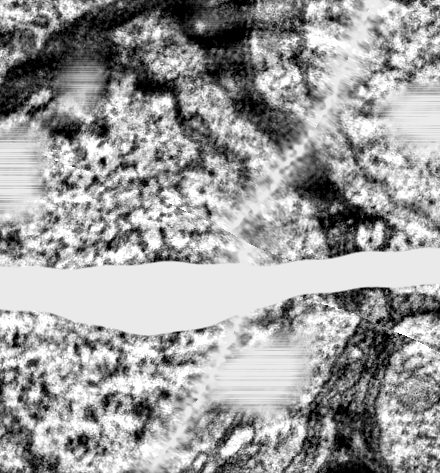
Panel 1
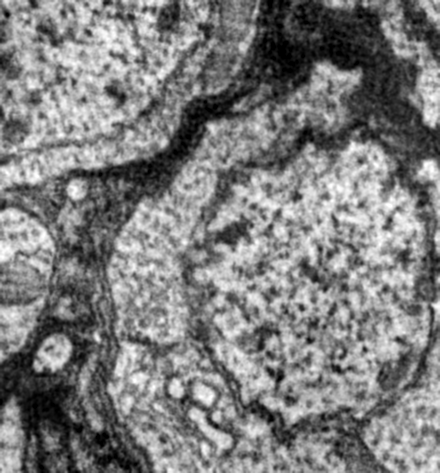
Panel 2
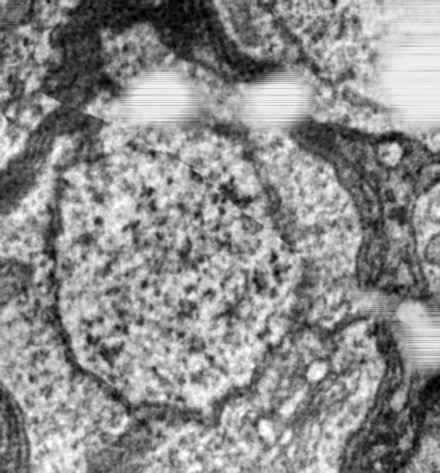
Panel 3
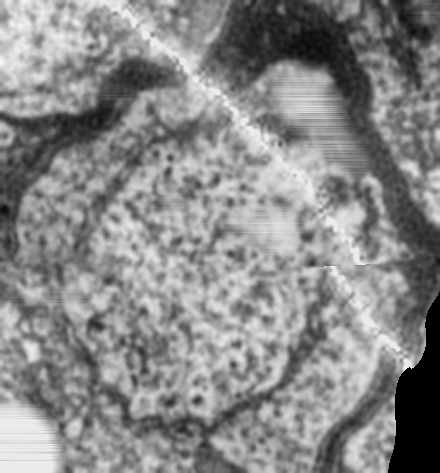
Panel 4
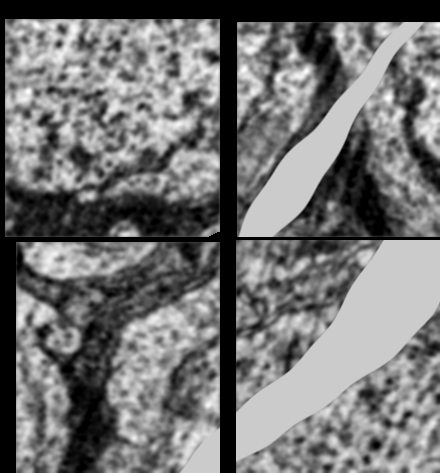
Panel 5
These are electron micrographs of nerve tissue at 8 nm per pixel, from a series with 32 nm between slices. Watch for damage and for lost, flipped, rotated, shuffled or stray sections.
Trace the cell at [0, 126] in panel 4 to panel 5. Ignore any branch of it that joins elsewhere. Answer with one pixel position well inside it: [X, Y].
[64, 339]

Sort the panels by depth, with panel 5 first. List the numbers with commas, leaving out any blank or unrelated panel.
5, 1, 4, 3, 2

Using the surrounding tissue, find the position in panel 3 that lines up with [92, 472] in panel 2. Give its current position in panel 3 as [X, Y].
[398, 452]

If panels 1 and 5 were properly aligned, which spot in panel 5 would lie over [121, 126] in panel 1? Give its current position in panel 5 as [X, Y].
[32, 135]

